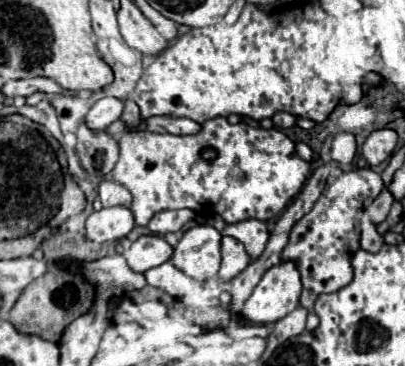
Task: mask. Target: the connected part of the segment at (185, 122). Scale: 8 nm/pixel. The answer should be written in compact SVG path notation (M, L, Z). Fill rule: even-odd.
M151 117L147 121L147 131L151 133L171 133L171 135L195 135L199 123L185 117Z

